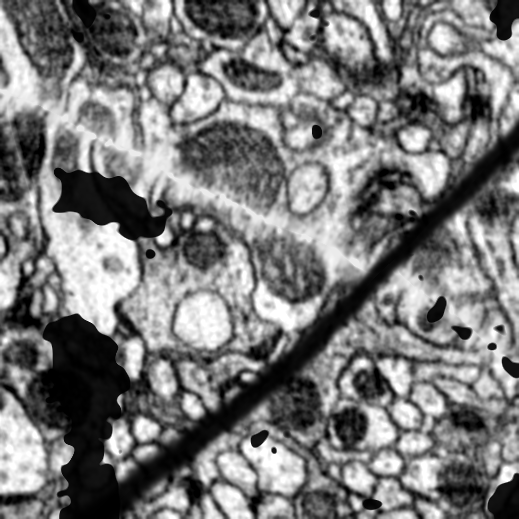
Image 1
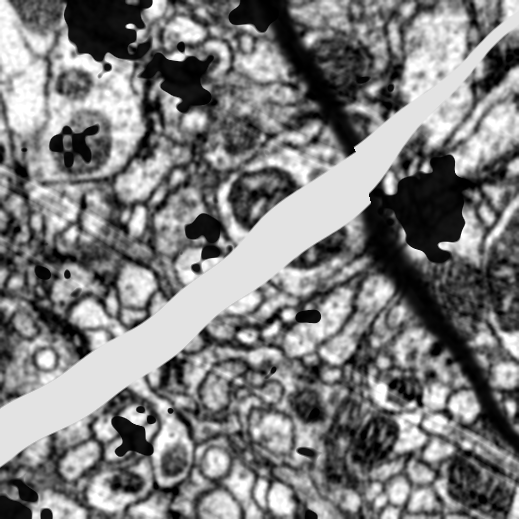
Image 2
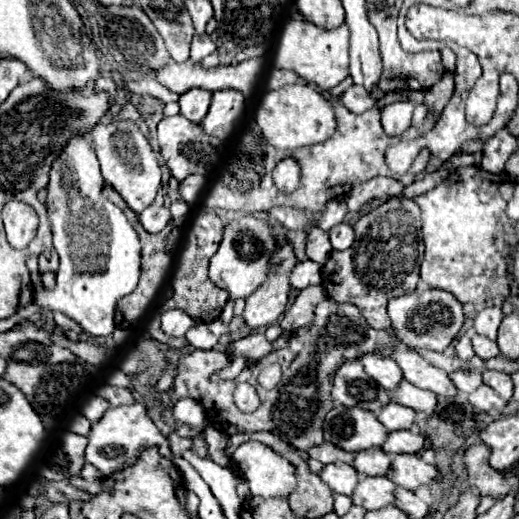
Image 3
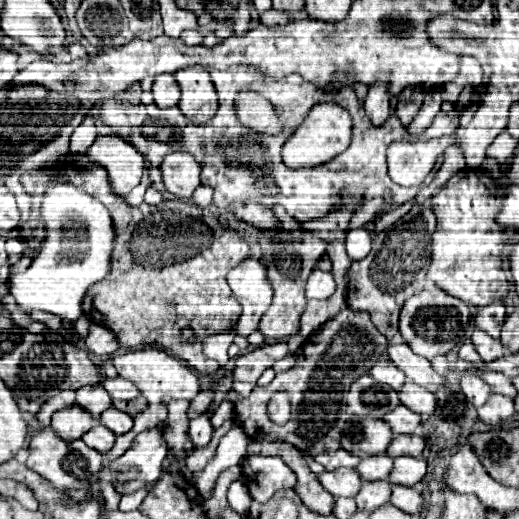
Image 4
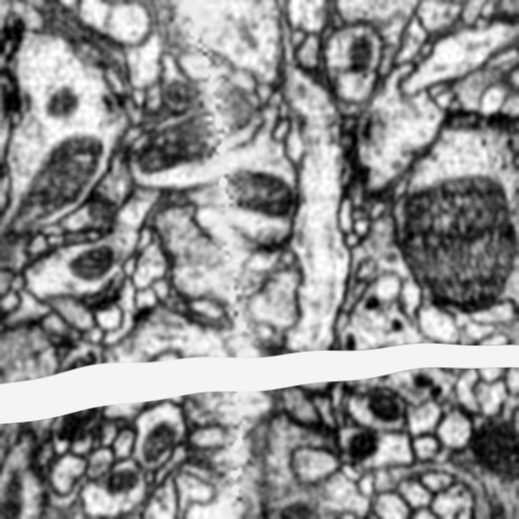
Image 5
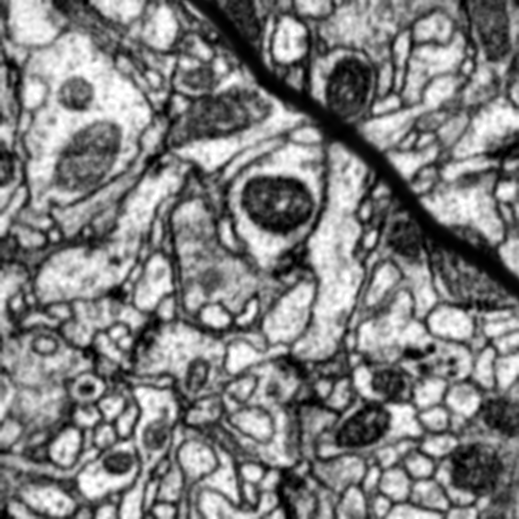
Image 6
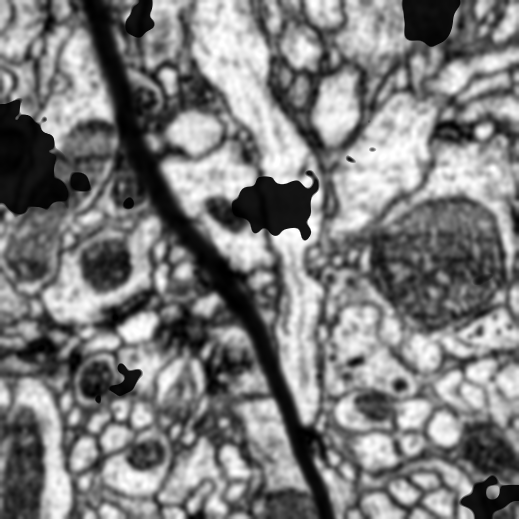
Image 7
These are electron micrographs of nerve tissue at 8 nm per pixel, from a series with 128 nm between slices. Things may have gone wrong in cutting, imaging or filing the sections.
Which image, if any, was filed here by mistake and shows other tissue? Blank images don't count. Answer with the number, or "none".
none

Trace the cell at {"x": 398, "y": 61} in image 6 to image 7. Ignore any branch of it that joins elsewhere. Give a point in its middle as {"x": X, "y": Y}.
{"x": 398, "y": 80}

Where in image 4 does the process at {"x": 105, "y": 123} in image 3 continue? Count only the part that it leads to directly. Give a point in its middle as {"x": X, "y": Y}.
{"x": 124, "y": 163}

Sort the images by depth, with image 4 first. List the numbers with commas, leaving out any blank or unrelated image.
4, 3, 1, 2, 6, 5, 7

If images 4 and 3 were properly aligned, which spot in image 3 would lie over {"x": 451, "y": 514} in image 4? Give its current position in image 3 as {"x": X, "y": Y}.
{"x": 446, "y": 511}

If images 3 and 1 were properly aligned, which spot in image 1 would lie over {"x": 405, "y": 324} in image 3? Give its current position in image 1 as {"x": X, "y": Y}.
{"x": 408, "y": 318}

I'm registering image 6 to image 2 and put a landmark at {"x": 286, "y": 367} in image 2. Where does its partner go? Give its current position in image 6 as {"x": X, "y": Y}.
{"x": 259, "y": 356}

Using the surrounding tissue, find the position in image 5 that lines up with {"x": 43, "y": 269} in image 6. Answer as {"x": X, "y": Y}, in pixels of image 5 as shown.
{"x": 35, "y": 268}

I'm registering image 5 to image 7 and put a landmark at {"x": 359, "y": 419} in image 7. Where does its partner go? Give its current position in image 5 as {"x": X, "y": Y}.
{"x": 377, "y": 420}

